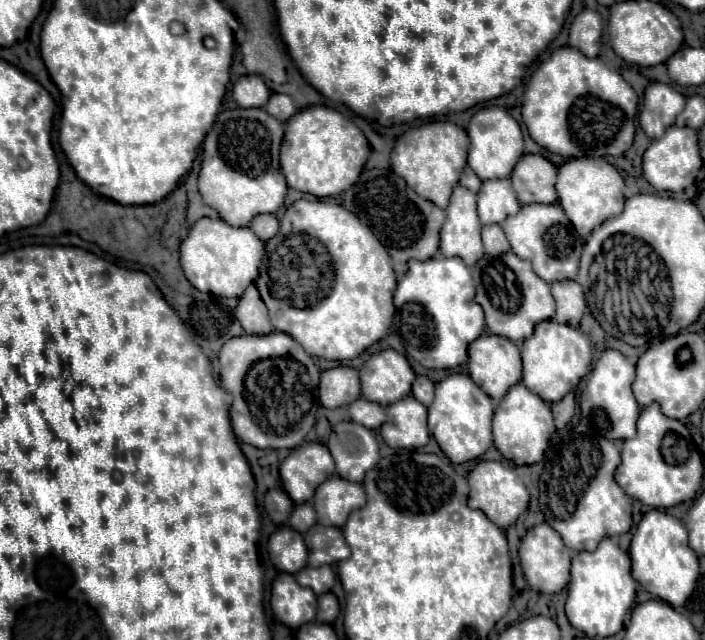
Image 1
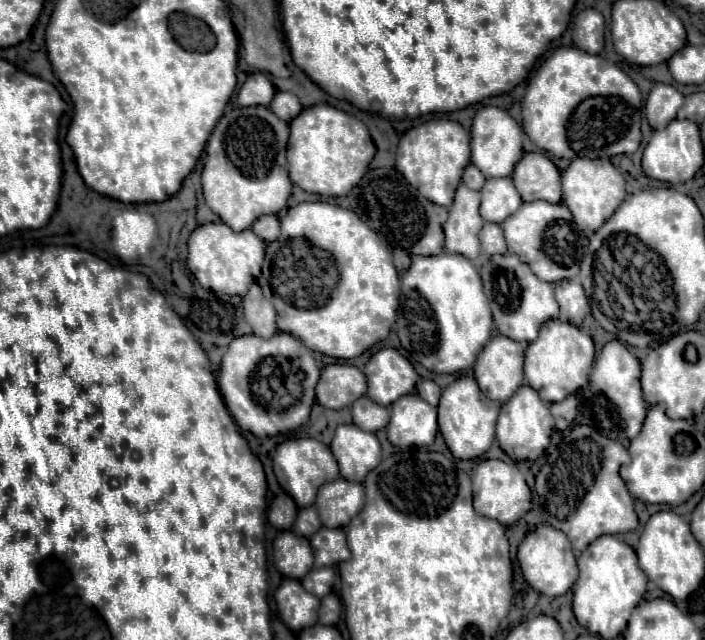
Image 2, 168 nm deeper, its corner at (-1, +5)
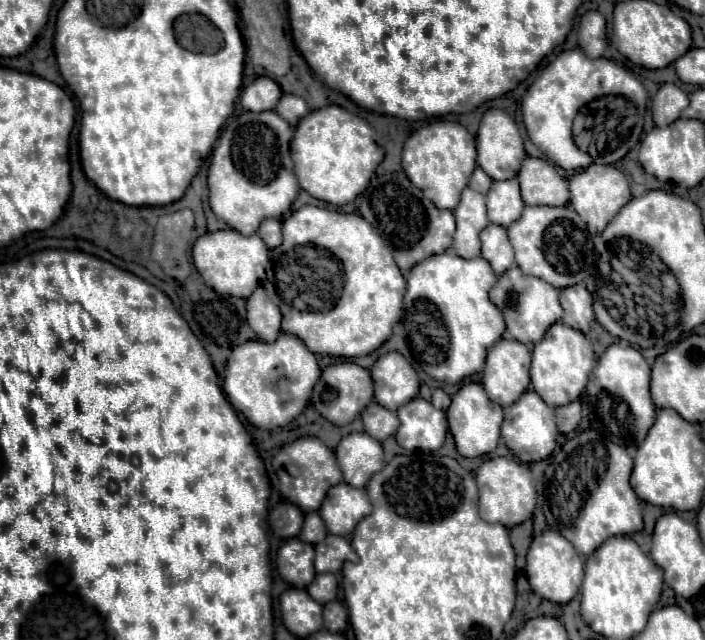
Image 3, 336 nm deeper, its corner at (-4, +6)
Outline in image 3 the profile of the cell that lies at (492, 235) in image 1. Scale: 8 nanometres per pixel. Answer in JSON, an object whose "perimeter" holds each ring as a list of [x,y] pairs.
{"perimeter":[[[488,224],[480,234],[480,242],[482,242],[482,258],[486,258],[492,264],[492,270],[498,276],[504,274],[508,266],[514,266],[512,246],[508,242],[504,226]]]}

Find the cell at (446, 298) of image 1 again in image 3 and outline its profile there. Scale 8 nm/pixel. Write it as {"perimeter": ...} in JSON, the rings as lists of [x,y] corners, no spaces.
{"perimeter":[[[454,252],[430,256],[412,268],[404,294],[404,326],[412,342],[412,356],[430,378],[446,384],[458,384],[466,376],[484,370],[484,358],[488,348],[494,346],[506,330],[504,316],[490,300],[490,290],[494,284],[496,274],[488,266],[488,262],[484,262],[484,258],[466,260]]]}

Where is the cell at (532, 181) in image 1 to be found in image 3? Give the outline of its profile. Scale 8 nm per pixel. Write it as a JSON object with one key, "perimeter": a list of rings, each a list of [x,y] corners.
{"perimeter":[[[526,158],[518,174],[522,198],[528,206],[566,206],[568,182],[542,158]]]}

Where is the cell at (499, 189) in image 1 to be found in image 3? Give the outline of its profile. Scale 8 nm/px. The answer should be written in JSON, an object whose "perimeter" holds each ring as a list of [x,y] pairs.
{"perimeter":[[[516,178],[504,182],[492,182],[492,190],[488,192],[486,202],[488,202],[488,220],[504,228],[516,222],[516,218],[520,218],[524,210]]]}

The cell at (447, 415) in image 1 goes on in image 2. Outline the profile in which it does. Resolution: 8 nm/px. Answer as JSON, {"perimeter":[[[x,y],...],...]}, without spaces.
{"perimeter":[[[459,377],[451,385],[441,391],[441,399],[437,405],[439,415],[439,431],[453,453],[455,459],[475,459],[481,457],[495,439],[495,421],[499,413],[499,403],[487,403],[489,399],[477,387],[473,377]]]}

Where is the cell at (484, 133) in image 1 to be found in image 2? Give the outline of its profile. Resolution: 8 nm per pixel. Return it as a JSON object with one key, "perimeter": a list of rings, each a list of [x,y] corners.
{"perimeter":[[[487,105],[481,107],[471,125],[471,163],[485,175],[485,177],[497,177],[497,175],[511,175],[515,163],[523,155],[521,147],[523,129],[519,123],[503,109]]]}

